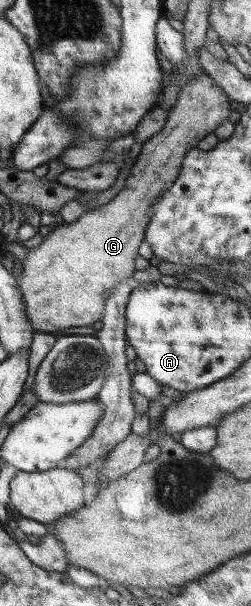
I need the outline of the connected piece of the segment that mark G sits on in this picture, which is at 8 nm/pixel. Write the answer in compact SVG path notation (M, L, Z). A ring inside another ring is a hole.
M202 71L202 74L192 78L188 84L181 87L176 103L168 112L161 131L142 143L141 153L131 167L124 189L112 201L96 207L94 211L86 212L76 222L56 225L56 230L44 237L38 247L27 250L22 263L23 268L17 279L17 287L26 305L26 317L36 332L52 334L58 329L92 326L95 321L102 319L106 299L119 283L133 276L136 271L134 260L139 255L140 244L144 241L153 215L152 203L156 203L174 181L178 180L186 153L190 152L190 149L197 149L199 141L229 119L232 113L230 101L228 95L218 84L214 84L214 79L206 72Z

